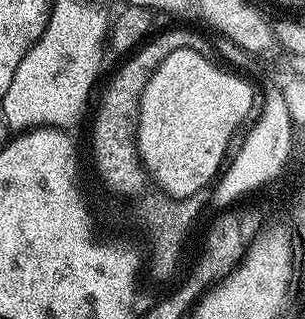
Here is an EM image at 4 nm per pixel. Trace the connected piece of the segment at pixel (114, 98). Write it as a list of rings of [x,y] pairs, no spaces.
[[[174,28],[171,32],[151,35],[133,54],[125,57],[117,65],[118,73],[106,84],[98,113],[94,116],[94,165],[93,171],[99,172],[105,181],[118,192],[132,193],[139,189],[142,178],[147,175],[137,154],[137,112],[142,91],[146,88],[149,75],[158,69],[160,62],[176,50],[192,50],[205,53],[206,40],[198,32],[186,28]]]

